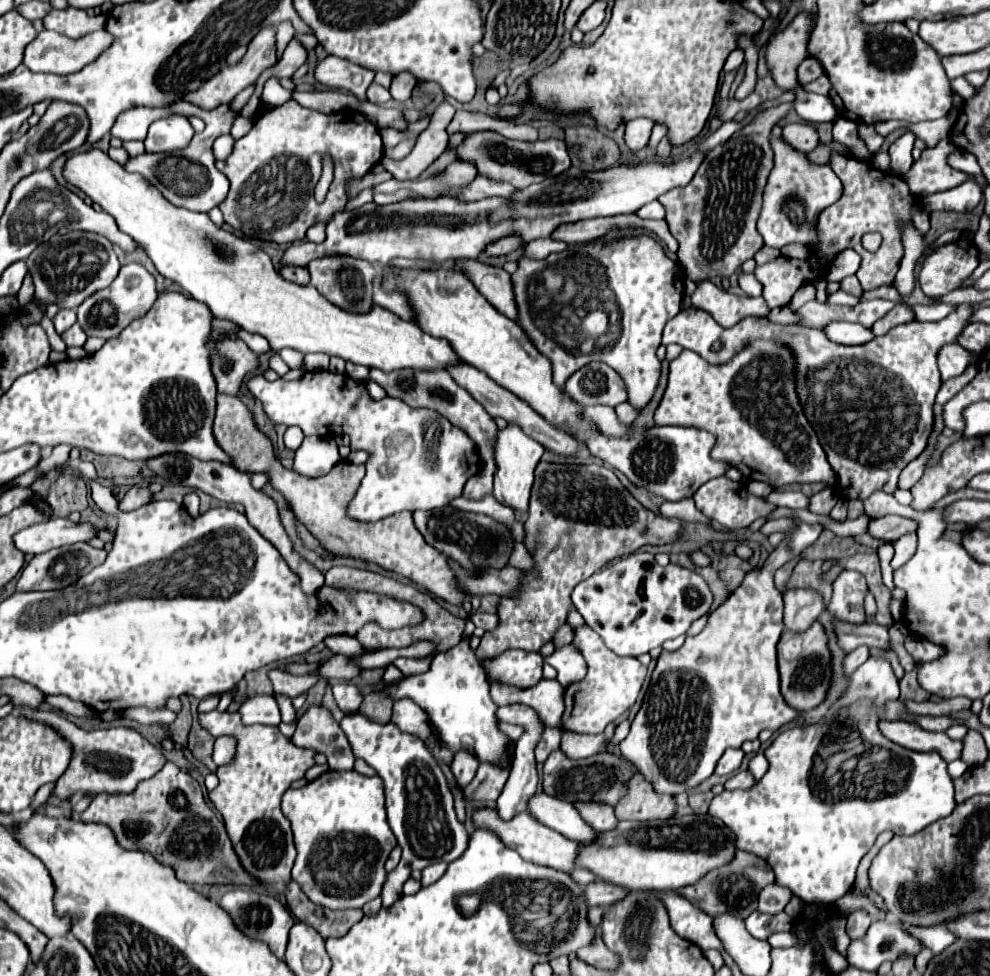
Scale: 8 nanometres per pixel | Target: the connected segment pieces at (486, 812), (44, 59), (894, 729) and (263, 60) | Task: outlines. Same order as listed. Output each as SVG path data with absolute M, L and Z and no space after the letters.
M481 808L473 814L473 820L479 828L491 828L499 834L499 838L503 838L503 842L517 850L521 854L521 858L533 862L533 864L541 864L541 866L549 866L549 868L555 868L555 870L561 870L561 872L573 872L577 868L577 858L579 858L579 852L581 852L581 846L579 842L575 840L569 840L565 838L563 834L547 828L545 824L541 824L539 820L531 818L531 814L523 812L523 814L517 814L513 820L509 822L503 822L499 820L497 812L491 810L491 808Z
M43 30L37 34L33 42L27 44L25 54L23 54L23 64L31 72L49 72L49 74L73 74L79 72L85 64L93 62L103 48L111 44L111 36L107 36L107 30L97 30L91 32L79 40L63 38L61 34L51 34L51 30Z
M891 720L879 722L879 730L891 742L915 750L915 752L937 752L945 758L945 762L953 762L961 756L961 742L951 740L945 732L927 732L915 724Z
M269 24L269 26L265 26L265 28L249 42L249 50L247 50L247 54L243 56L243 60L241 60L239 64L235 64L235 66L223 66L223 70L221 70L215 78L211 78L211 82L207 82L207 86L199 88L195 94L187 94L185 100L193 102L193 104L199 104L201 108L203 108L203 106L205 106L205 108L215 108L215 106L219 106L219 104L229 104L229 102L235 98L235 94L239 94L243 88L247 88L247 86L251 86L251 84L255 82L255 76L259 76L261 70L265 70L267 66L273 66L275 62L277 62L275 26Z

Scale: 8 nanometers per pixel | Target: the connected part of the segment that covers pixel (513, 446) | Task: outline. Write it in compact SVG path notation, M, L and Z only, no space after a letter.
M511 422L503 430L499 430L495 436L495 442L493 442L493 456L495 456L495 464L497 464L493 496L499 502L503 502L505 506L527 512L531 486L533 486L533 472L535 472L543 452L545 452L545 448L539 442L535 442L533 438L529 438L517 424Z

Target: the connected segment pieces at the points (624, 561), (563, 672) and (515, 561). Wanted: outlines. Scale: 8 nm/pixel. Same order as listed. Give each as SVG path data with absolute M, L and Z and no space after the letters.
M633 552L579 582L571 600L609 650L617 656L641 656L665 640L685 634L693 620L709 612L713 592L697 572L677 564L659 566L653 554Z
M571 644L563 646L545 658L545 662L557 670L557 680L563 686L583 678L583 674L585 674L585 666L583 666L583 660L579 658L579 650L573 650L573 648L575 646L571 646Z
M517 542L517 546L515 546L515 554L511 556L511 566L519 568L519 570L535 572L535 562L533 562L531 554L527 552L527 548L523 546L523 542Z

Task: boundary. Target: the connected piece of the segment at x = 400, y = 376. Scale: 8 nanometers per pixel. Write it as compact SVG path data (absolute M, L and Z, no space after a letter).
M371 370L371 380L375 380L387 396L403 400L411 408L433 408L441 416L445 416L451 424L465 430L475 444L487 442L491 434L495 434L497 426L493 418L487 414L487 410L449 374L431 374L431 372L419 372L419 370L395 370L395 374L383 374L383 370Z

